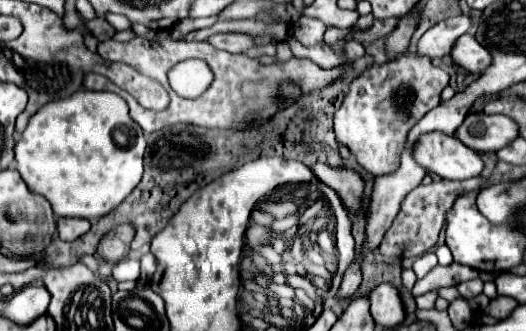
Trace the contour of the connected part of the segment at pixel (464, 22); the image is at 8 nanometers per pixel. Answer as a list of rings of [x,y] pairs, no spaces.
[[[457,16],[457,18],[447,18],[433,28],[429,28],[417,42],[417,56],[427,56],[427,58],[443,58],[451,52],[451,46],[459,36],[463,36],[471,26],[469,16]]]

